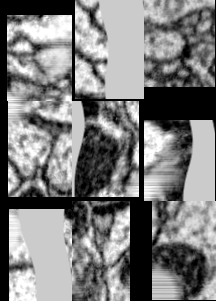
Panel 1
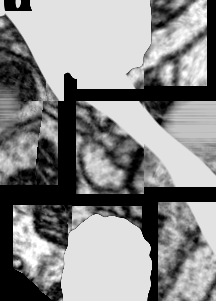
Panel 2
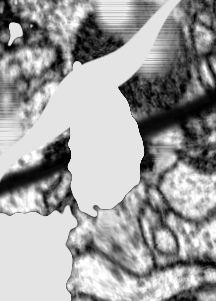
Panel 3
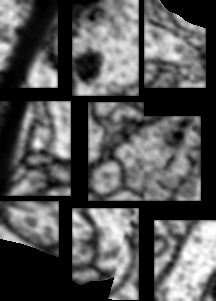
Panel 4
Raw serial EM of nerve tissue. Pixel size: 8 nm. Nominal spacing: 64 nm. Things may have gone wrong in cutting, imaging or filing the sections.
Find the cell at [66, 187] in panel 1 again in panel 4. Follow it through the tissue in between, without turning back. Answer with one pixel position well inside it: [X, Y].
[151, 157]

